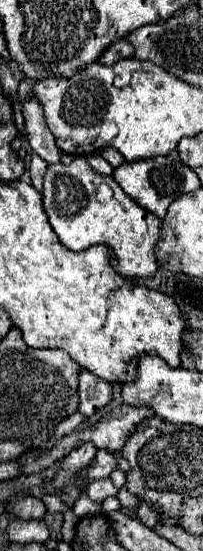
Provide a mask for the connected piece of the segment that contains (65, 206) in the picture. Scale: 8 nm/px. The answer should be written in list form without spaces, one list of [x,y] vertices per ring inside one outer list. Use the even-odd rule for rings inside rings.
[[[75,157],[71,165],[49,165],[43,185],[43,207],[49,217],[53,231],[59,241],[71,251],[85,251],[93,245],[107,245],[113,253],[113,267],[119,275],[125,277],[147,277],[157,271],[155,243],[159,239],[161,219],[153,213],[147,213],[137,205],[113,177],[99,175],[87,163],[85,157]],[[107,183],[113,189],[113,199],[107,203],[97,201],[97,187]]]

